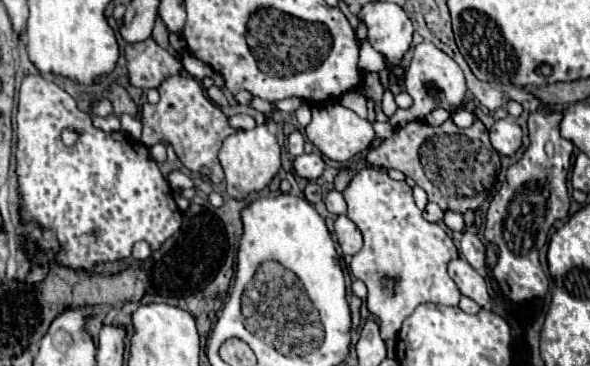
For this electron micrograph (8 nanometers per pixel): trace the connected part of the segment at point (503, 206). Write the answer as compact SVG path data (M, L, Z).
M559 110L529 114L529 146L521 160L507 170L507 180L491 200L485 222L485 240L497 244L499 260L493 276L503 294L513 302L525 302L547 294L547 276L539 264L539 250L547 242L551 226L565 218L571 206L567 194L567 172L571 166L573 142L559 132L563 114Z

